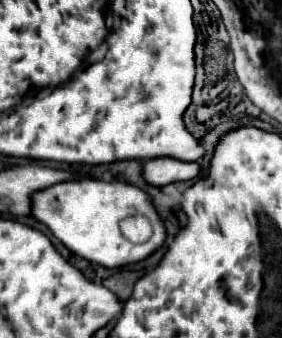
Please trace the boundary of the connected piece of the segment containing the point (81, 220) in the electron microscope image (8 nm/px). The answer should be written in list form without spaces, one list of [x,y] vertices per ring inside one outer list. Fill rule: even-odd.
[[[73,179],[51,185],[43,191],[31,195],[31,215],[47,225],[51,233],[75,255],[99,263],[103,267],[121,267],[127,263],[137,263],[149,257],[165,239],[165,229],[155,213],[147,193],[133,185],[119,181],[95,181],[95,179]],[[131,215],[143,215],[153,225],[153,235],[145,243],[131,243],[119,231],[119,221]]]

